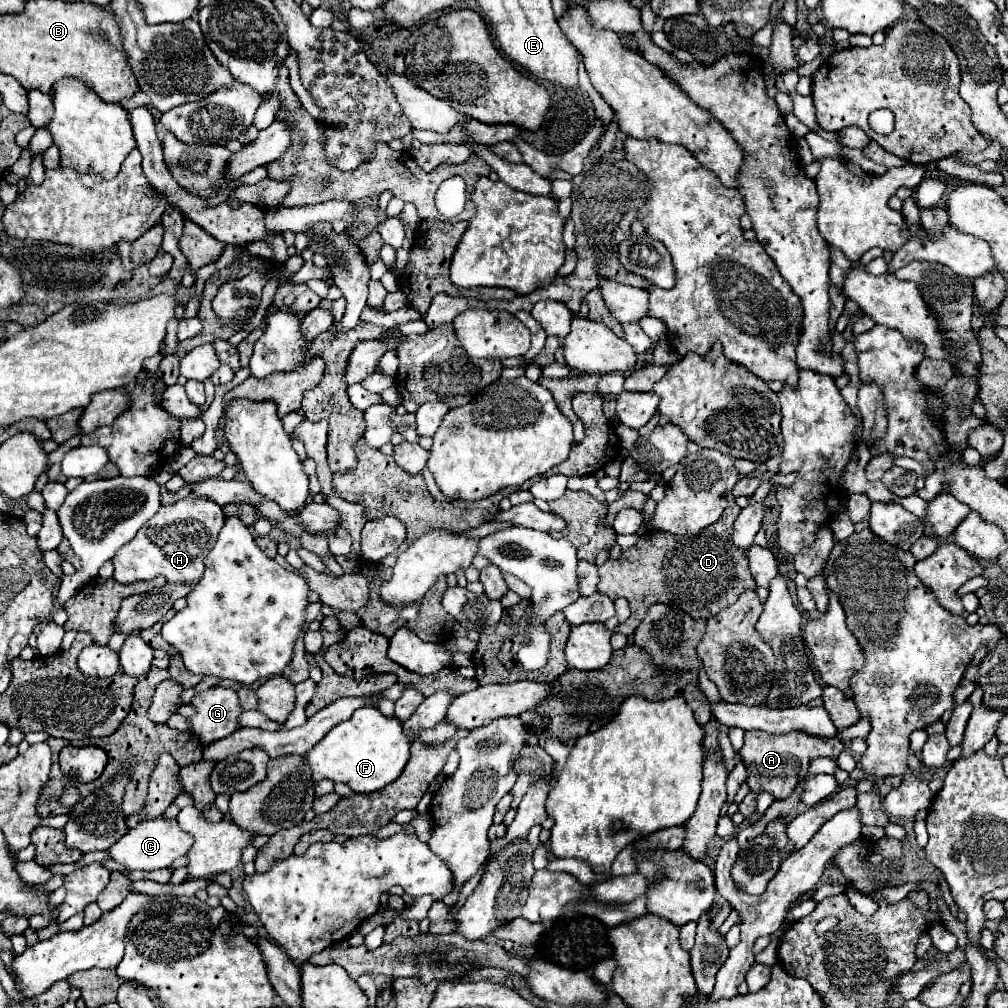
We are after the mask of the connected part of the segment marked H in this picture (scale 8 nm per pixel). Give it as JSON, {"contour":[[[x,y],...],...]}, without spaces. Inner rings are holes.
{"contour":[[[184,497],[172,505],[162,505],[160,511],[142,527],[136,537],[126,543],[112,559],[114,577],[118,583],[154,579],[158,575],[168,581],[192,581],[204,573],[204,555],[216,543],[216,535],[224,525],[222,507],[196,497]]]}

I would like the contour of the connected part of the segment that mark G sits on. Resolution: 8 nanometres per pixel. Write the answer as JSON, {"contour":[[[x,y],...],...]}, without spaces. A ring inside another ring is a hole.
{"contour":[[[212,687],[192,697],[192,705],[196,707],[196,715],[190,717],[190,725],[200,743],[208,745],[218,739],[234,733],[240,717],[240,707],[236,699],[236,691],[224,687]]]}

